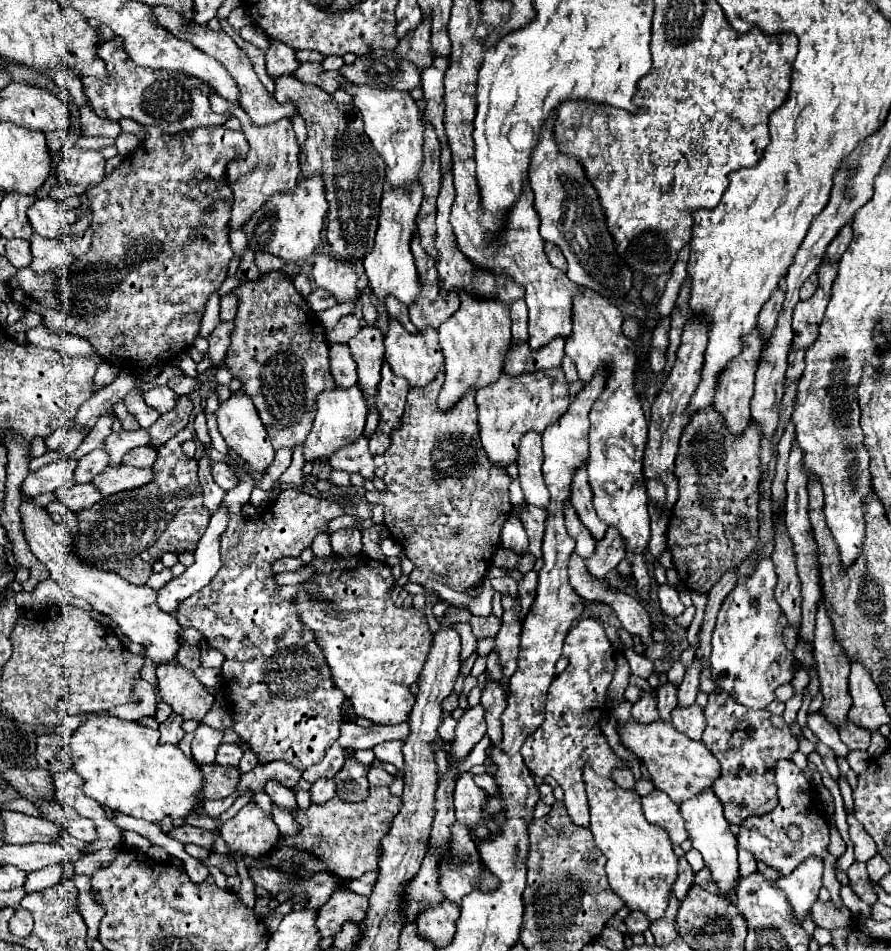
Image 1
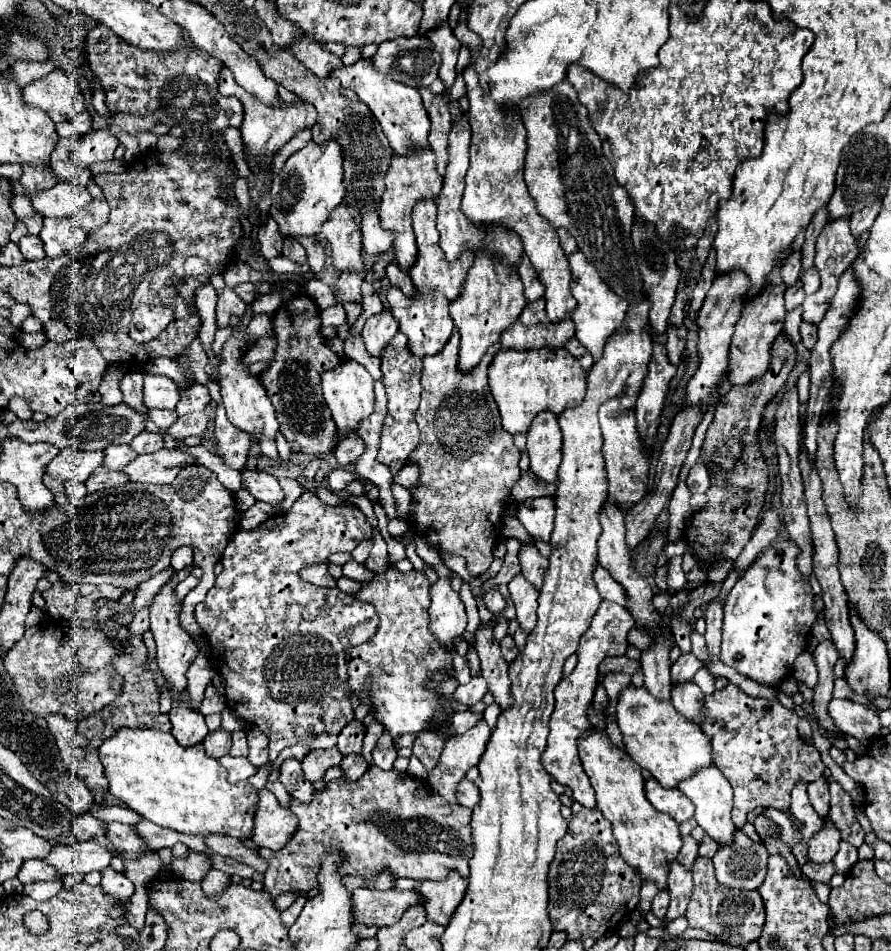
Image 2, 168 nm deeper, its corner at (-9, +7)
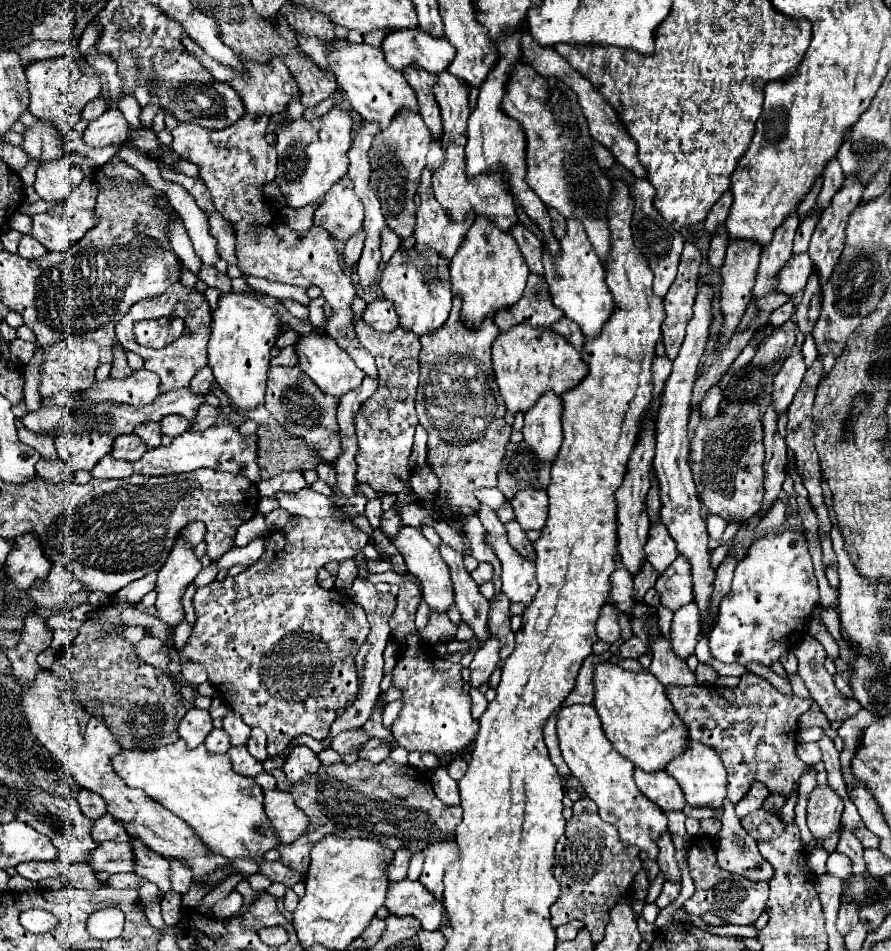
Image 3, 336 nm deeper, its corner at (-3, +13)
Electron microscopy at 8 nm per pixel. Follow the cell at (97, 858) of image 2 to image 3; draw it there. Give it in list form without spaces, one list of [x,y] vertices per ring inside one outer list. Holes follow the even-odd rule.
[[[103,842],[91,854],[91,868],[105,870],[109,874],[117,872],[135,872],[135,854],[131,844],[117,844],[117,842]]]

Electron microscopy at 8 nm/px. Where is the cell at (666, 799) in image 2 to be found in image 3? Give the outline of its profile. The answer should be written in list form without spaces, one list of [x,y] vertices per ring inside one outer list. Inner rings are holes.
[[[635,768],[633,778],[635,778],[637,788],[651,802],[655,802],[663,812],[683,810],[683,806],[687,804],[683,792],[679,788],[679,784],[671,776],[667,776],[665,770],[659,770],[659,772],[643,772],[641,768]]]

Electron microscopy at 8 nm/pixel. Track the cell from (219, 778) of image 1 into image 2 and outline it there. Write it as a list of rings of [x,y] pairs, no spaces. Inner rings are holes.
[[[223,756],[219,760],[219,764],[227,770],[227,780],[231,784],[247,780],[249,776],[253,776],[257,772],[257,768],[247,760],[247,758],[233,758],[233,756]]]

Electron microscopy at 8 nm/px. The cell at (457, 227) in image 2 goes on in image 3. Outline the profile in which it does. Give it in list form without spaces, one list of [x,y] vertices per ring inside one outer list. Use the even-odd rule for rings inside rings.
[[[441,72],[435,82],[435,98],[441,106],[443,118],[443,148],[445,148],[445,164],[433,172],[433,190],[437,202],[447,210],[449,218],[463,220],[471,210],[475,214],[489,216],[501,230],[511,230],[517,224],[515,202],[507,192],[507,186],[501,180],[501,172],[483,172],[483,176],[475,176],[467,180],[465,174],[465,144],[467,144],[467,118],[469,110],[469,86],[461,82],[457,76],[449,72]]]

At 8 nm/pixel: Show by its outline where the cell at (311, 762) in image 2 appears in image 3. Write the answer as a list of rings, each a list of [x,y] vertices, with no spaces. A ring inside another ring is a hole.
[[[361,728],[359,732],[341,732],[339,736],[333,738],[331,742],[331,748],[337,752],[337,754],[351,754],[351,752],[357,752],[363,742],[367,742],[371,736]]]

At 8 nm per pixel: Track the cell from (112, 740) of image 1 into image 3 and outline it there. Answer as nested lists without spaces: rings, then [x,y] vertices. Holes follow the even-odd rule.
[[[177,740],[175,744],[167,744],[157,750],[123,750],[113,758],[115,772],[123,778],[123,782],[131,788],[141,788],[147,796],[163,804],[167,810],[171,810],[175,816],[179,816],[183,822],[187,822],[195,834],[221,856],[227,856],[231,860],[235,858],[261,858],[267,850],[273,850],[281,844],[279,836],[273,828],[269,828],[269,818],[263,810],[263,790],[255,784],[253,778],[241,776],[231,768],[231,758],[227,754],[209,754],[207,748],[201,744],[197,748],[187,748],[183,740]]]

